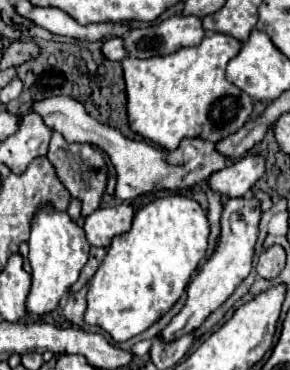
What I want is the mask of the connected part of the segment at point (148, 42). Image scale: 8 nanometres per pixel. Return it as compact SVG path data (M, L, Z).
M168 17L158 25L130 31L124 35L124 45L130 51L130 57L146 59L154 55L174 53L180 47L198 45L204 35L206 31L200 17Z

